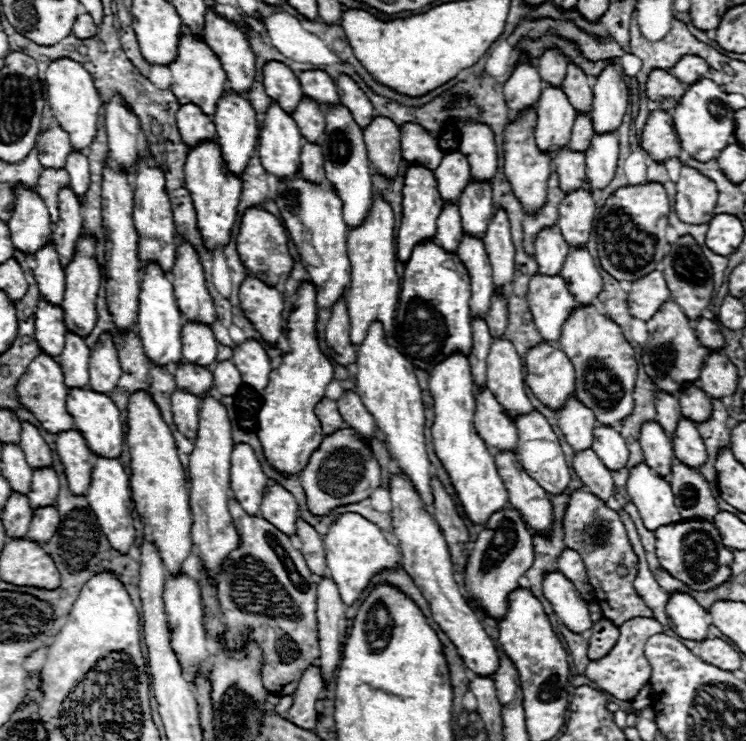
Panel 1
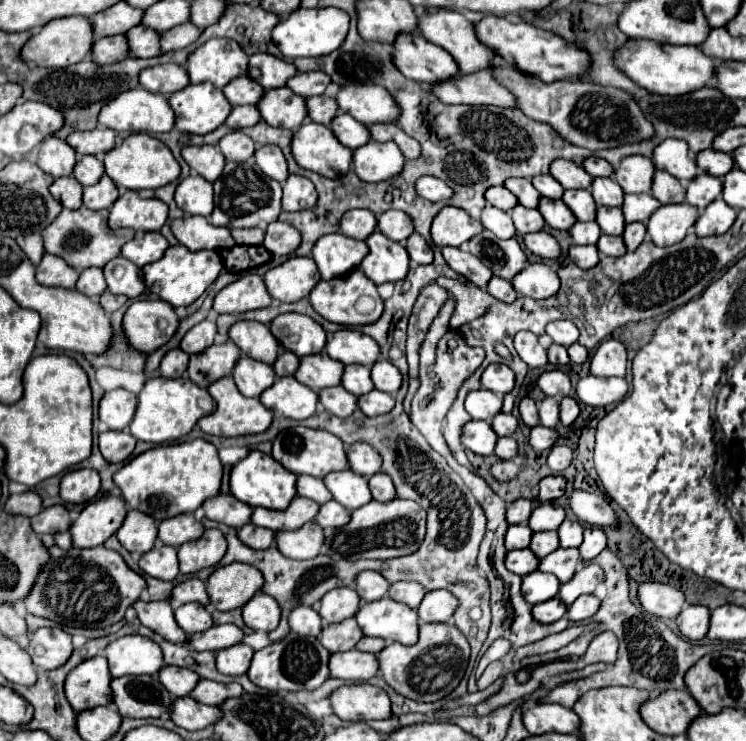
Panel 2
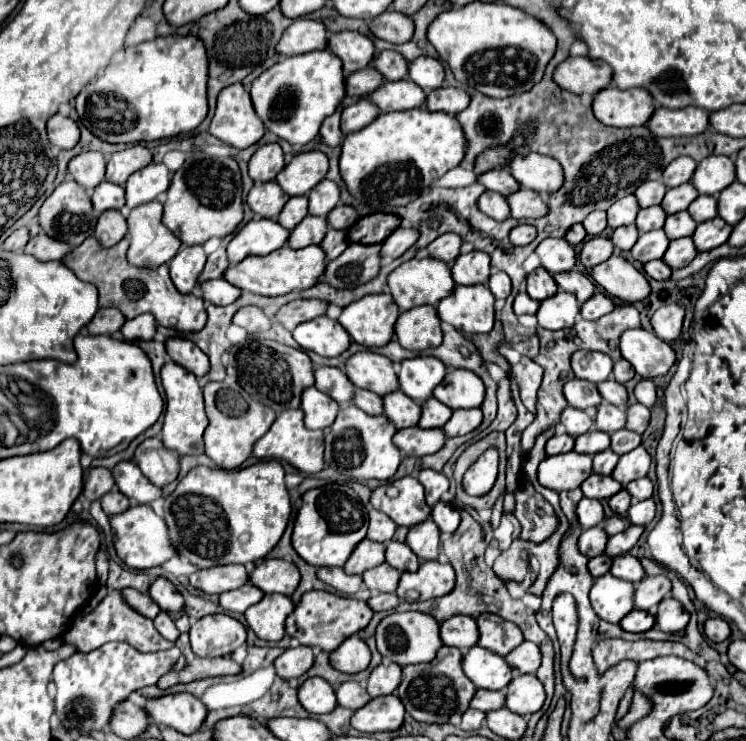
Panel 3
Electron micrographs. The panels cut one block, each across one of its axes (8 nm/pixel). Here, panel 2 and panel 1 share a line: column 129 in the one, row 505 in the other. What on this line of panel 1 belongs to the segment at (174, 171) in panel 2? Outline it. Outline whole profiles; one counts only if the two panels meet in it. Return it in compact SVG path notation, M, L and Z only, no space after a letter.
M144 390L130 394L128 398L128 430L126 444L130 448L130 488L136 502L136 510L148 524L152 542L156 544L166 568L176 574L192 552L192 518L188 504L186 474L178 458L178 448L168 424L162 420L160 408L152 396Z

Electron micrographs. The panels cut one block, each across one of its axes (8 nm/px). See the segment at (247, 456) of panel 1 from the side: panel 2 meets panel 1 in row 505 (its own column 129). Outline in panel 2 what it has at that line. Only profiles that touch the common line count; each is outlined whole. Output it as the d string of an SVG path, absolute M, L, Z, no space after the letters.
M140 232L134 236L134 240L122 246L120 254L130 262L134 262L138 268L142 268L144 264L160 260L166 248L168 248L168 242L160 232Z

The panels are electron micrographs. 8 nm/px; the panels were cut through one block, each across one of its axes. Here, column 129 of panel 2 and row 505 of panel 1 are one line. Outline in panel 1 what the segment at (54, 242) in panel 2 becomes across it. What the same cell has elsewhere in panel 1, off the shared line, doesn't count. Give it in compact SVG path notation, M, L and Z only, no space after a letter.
M236 498L228 500L230 516L238 532L238 548L234 548L228 558L222 564L222 570L218 574L218 600L220 610L224 616L224 622L230 630L230 636L234 640L234 648L240 650L246 640L254 640L262 652L264 662L260 668L260 678L266 690L272 694L290 694L294 690L286 690L290 686L296 686L302 678L304 670L318 660L318 620L316 620L316 586L318 576L310 572L310 568L304 562L304 556L300 550L296 550L290 542L290 536L280 532L276 526L272 526L268 520L260 516L248 516L244 508L236 502Z

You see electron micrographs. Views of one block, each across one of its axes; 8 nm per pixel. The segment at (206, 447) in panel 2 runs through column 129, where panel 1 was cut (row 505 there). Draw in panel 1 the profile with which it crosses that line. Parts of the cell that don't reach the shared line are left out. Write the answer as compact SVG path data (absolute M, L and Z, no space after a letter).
M454 352L438 362L430 370L430 392L434 398L434 424L432 438L434 450L444 464L452 486L460 498L462 510L474 524L484 524L488 516L500 508L508 506L508 492L498 474L494 456L490 454L486 442L478 436L474 426L474 382L470 372L470 362L462 352Z

